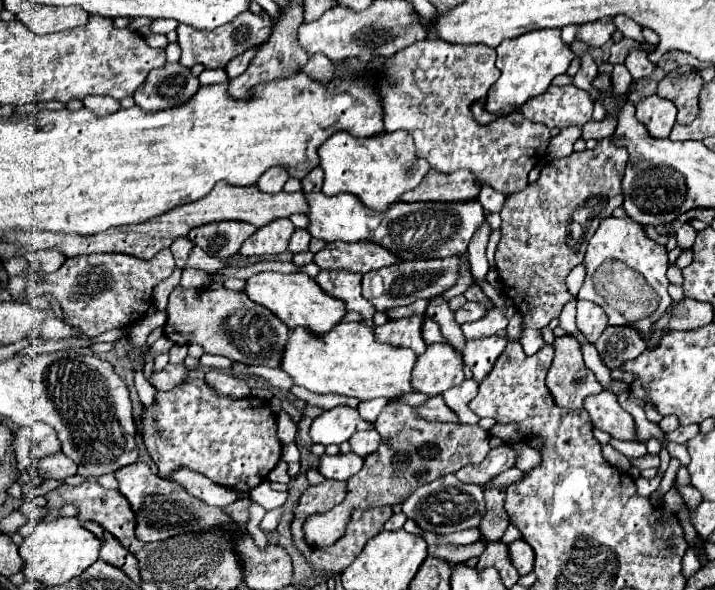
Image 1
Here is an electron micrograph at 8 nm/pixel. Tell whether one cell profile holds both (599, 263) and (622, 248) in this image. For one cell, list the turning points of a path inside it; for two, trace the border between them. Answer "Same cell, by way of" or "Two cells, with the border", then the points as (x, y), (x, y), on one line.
Same cell, by way of (606, 252)

